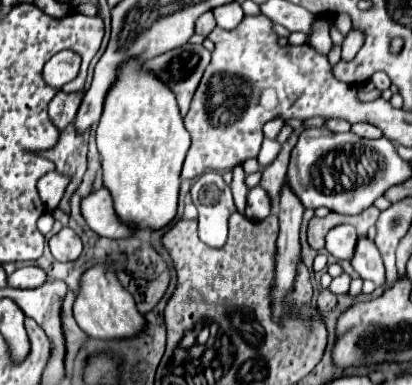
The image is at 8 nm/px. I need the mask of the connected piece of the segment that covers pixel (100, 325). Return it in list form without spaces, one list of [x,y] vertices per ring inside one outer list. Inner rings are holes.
[[[94,265],[80,277],[80,291],[74,301],[74,319],[84,333],[96,339],[132,337],[144,329],[146,321],[138,315],[132,295],[120,285],[118,277],[106,265]]]

